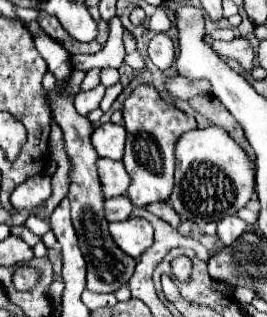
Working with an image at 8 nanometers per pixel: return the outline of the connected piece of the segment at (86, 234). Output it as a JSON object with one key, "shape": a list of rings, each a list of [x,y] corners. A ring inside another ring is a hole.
{"shape":[[[74,69],[68,87],[63,92],[52,91],[52,93],[48,93],[50,95],[48,103],[50,103],[50,109],[52,109],[56,123],[64,131],[66,153],[68,153],[68,159],[72,161],[72,167],[74,167],[70,173],[72,183],[70,183],[68,199],[72,203],[72,223],[74,223],[74,229],[78,235],[80,251],[82,251],[86,265],[88,265],[86,289],[94,291],[94,293],[114,293],[130,281],[134,267],[136,267],[136,261],[130,255],[124,255],[124,251],[118,251],[118,247],[108,231],[108,221],[104,217],[104,193],[100,187],[98,171],[96,171],[98,155],[90,143],[90,135],[92,135],[94,127],[86,117],[82,117],[74,111],[74,97],[80,92],[80,90],[76,90],[76,87],[81,84],[85,75],[85,72]]]}

